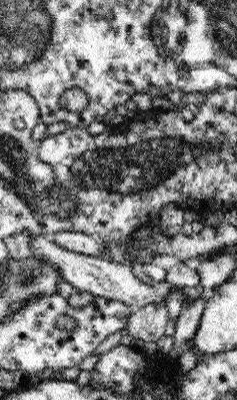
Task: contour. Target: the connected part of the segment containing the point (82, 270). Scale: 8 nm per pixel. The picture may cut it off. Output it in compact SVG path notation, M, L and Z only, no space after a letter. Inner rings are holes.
M31 234L30 249L32 255L38 257L39 260L49 260L50 264L58 265L61 268L62 278L65 281L72 284L74 288L80 288L81 290L92 294L95 297L103 296L109 300L118 300L130 306L132 309L144 307L153 303L159 303L159 305L165 305L166 296L171 291L183 290L187 292L187 298L183 300L183 307L186 307L196 297L196 292L189 288L180 288L165 280L160 283L153 283L147 285L141 280L137 279L134 275L134 271L130 265L116 263L115 261L108 261L107 259L101 259L101 257L93 257L83 253L78 253L72 250L67 250L55 242L49 242L45 240L45 236L38 236Z

